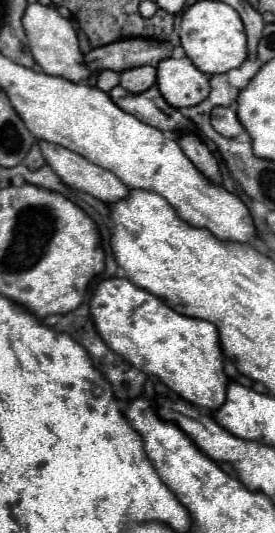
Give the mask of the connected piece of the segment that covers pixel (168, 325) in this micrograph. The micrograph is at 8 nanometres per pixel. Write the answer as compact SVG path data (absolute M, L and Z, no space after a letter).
M126 278L102 280L90 300L90 314L98 334L116 354L124 356L138 370L158 376L190 404L216 412L226 402L230 378L224 374L220 338L212 322L174 312L160 298Z

